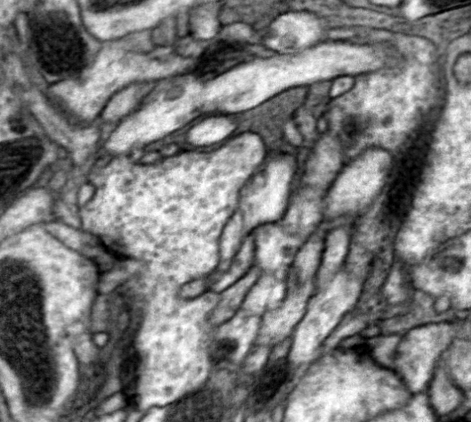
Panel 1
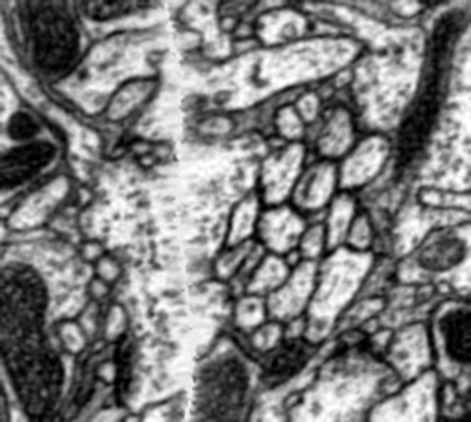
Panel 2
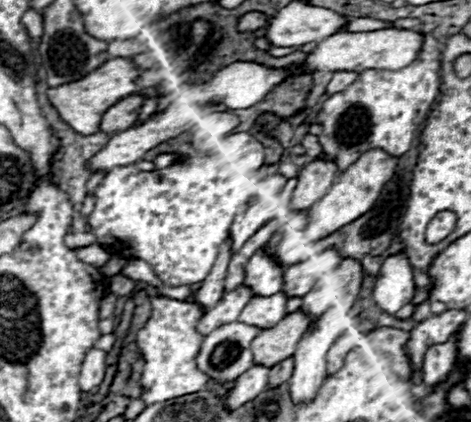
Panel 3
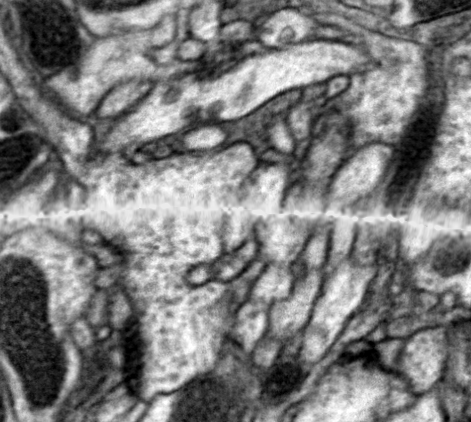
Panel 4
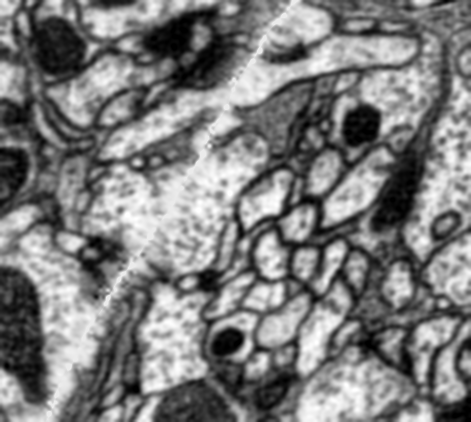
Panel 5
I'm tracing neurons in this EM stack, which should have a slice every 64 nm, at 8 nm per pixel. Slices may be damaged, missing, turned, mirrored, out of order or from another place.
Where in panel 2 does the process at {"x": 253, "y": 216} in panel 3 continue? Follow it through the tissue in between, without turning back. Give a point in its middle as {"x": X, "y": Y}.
{"x": 281, "y": 169}

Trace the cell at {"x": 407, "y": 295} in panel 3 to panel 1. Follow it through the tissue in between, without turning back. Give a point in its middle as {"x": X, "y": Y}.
{"x": 394, "y": 289}

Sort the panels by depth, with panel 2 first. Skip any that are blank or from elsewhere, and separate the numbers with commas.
2, 4, 1, 5, 3

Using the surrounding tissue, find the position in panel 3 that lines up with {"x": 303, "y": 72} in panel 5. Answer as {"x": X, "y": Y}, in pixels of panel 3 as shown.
{"x": 297, "y": 72}

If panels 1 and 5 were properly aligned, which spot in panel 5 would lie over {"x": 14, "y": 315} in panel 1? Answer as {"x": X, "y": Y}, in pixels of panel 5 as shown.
{"x": 11, "y": 321}

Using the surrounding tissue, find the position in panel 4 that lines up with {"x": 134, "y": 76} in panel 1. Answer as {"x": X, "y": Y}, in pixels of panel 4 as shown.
{"x": 130, "y": 77}

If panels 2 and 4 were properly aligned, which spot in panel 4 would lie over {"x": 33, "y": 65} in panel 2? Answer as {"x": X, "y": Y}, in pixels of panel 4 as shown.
{"x": 27, "y": 58}

